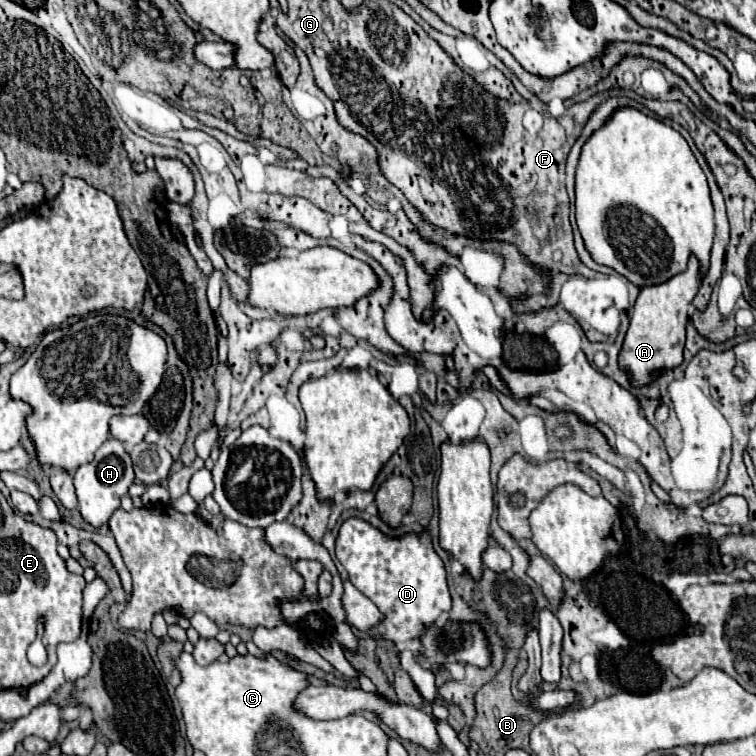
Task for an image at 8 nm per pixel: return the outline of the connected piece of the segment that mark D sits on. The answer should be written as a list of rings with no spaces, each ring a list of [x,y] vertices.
[[[351,517],[339,529],[337,559],[347,569],[349,581],[385,615],[381,623],[385,627],[383,637],[395,645],[419,637],[423,625],[431,625],[441,613],[451,609],[447,573],[427,535],[389,539],[367,521]]]

